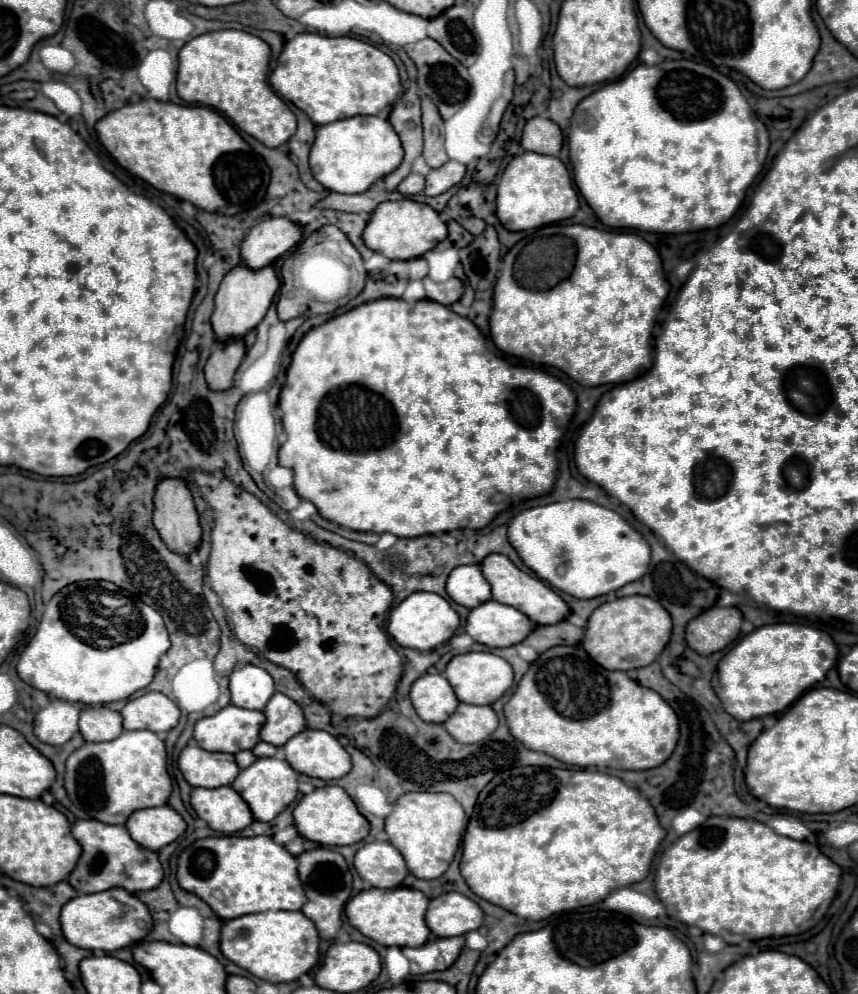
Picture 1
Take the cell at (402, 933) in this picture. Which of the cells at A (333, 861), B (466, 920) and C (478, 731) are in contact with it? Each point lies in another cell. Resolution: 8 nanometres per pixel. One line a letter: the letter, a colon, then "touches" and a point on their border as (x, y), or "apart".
A: touches (345, 903)
B: touches (425, 921)
C: apart

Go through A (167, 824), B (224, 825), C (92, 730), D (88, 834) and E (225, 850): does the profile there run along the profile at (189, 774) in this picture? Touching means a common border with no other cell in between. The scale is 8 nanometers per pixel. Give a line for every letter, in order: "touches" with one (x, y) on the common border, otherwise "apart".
A: apart
B: touches (211, 788)
C: apart
D: apart
E: apart

